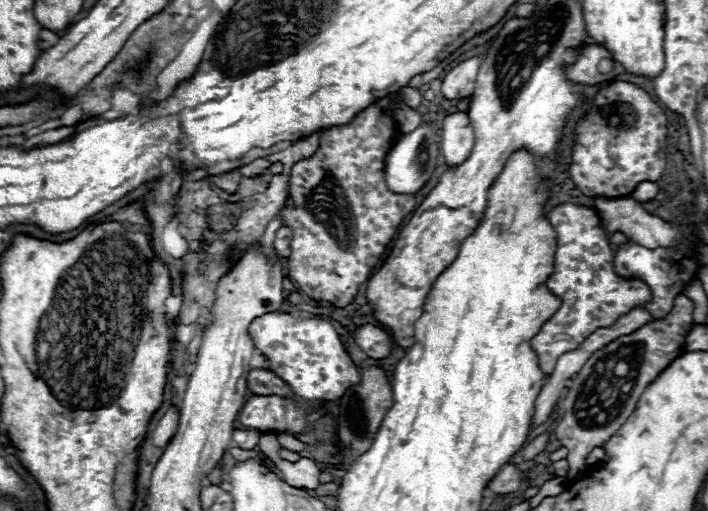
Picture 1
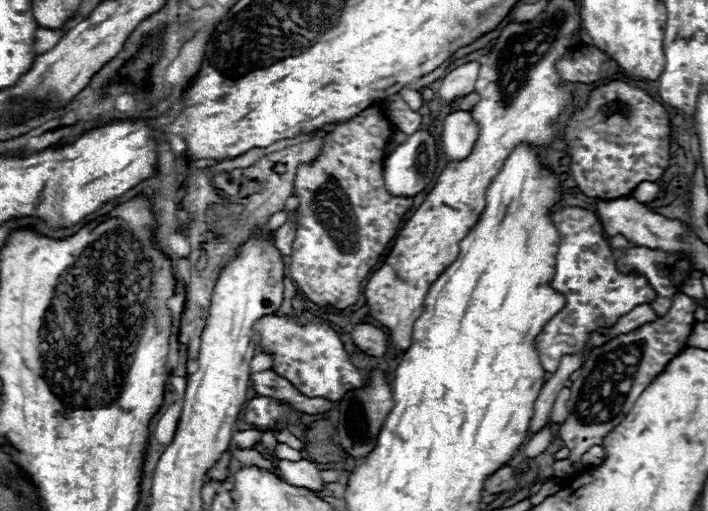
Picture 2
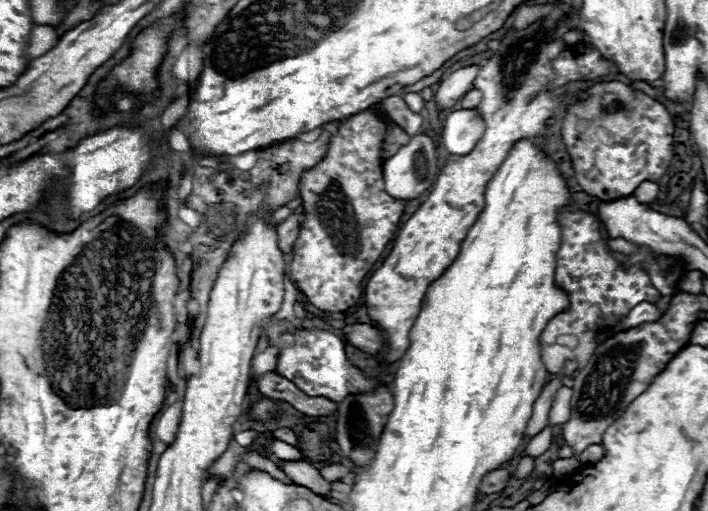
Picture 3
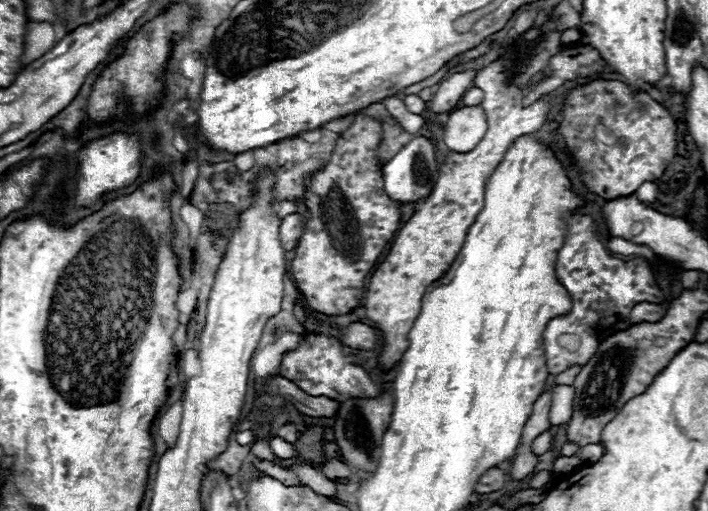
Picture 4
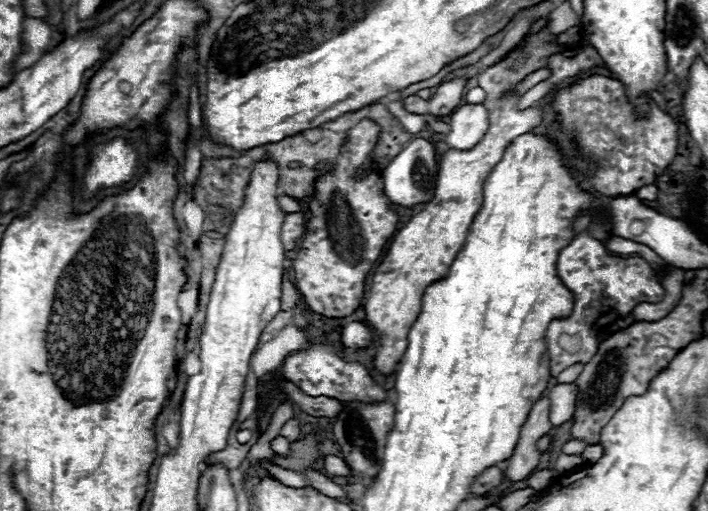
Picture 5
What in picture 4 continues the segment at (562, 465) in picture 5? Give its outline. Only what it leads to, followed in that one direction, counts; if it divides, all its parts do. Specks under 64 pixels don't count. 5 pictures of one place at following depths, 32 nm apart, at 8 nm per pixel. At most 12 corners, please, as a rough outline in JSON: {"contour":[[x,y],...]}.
{"contour":[[560,456],[554,474],[568,474],[580,468],[580,458]]}

